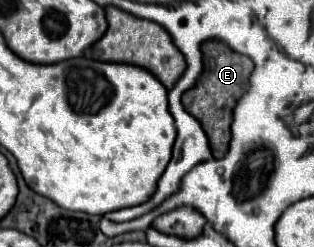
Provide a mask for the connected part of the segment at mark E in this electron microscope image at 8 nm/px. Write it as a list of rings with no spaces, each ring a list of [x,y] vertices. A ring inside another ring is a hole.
[[[220,40],[204,42],[202,52],[204,52],[204,72],[202,72],[198,84],[182,96],[182,104],[192,116],[198,118],[204,132],[208,132],[208,140],[210,140],[214,158],[222,158],[228,152],[228,144],[232,138],[230,126],[232,126],[234,106],[242,98],[242,94],[248,90],[248,78],[252,74],[254,64],[248,56],[236,54],[234,50],[228,48],[228,44],[224,44]],[[222,106],[224,106],[224,120],[222,120]]]

